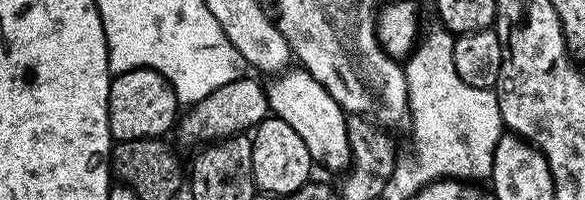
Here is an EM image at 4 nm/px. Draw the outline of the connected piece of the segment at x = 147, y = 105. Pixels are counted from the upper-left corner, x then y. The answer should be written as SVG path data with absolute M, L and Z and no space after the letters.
M125 69L117 72L117 74L117 77L115 74L111 78L108 87L108 122L110 123L113 142L133 141L147 137L163 138L168 135L164 133L170 132L171 129L173 132L178 121L178 113L176 117L176 109L178 110L176 85L173 82L168 82L164 78L165 74L159 69Z

